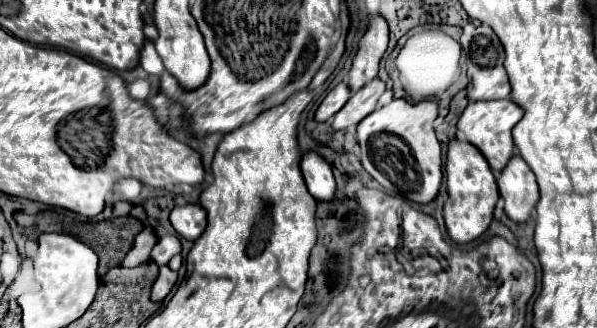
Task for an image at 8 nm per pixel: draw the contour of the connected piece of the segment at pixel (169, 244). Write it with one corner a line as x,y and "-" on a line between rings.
164,235
156,241
150,259
158,265
166,265
176,253
180,253
180,239
176,235

